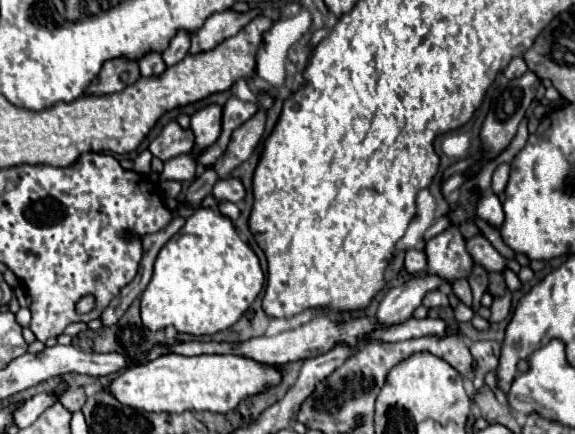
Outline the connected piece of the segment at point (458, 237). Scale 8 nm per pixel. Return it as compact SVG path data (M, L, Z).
M448 226L442 234L426 242L428 272L452 282L472 272L472 258L466 252L466 240L456 226Z

